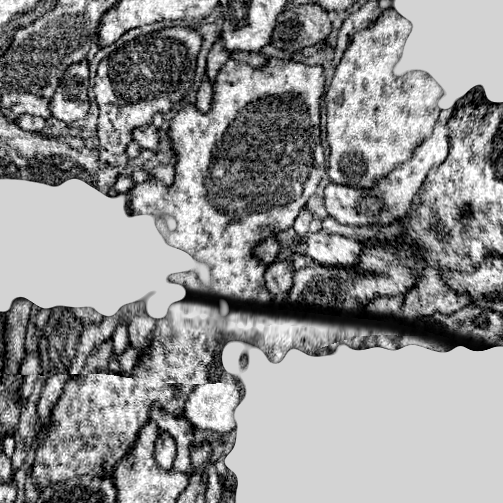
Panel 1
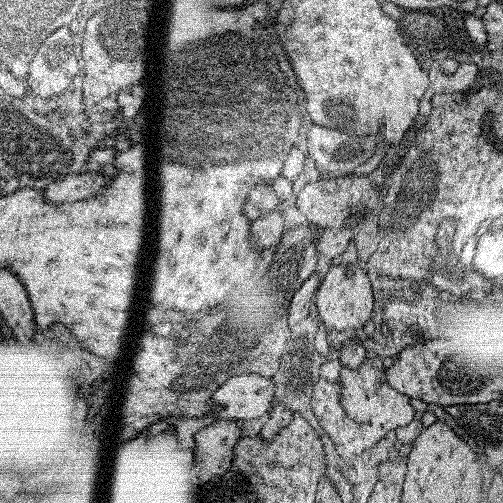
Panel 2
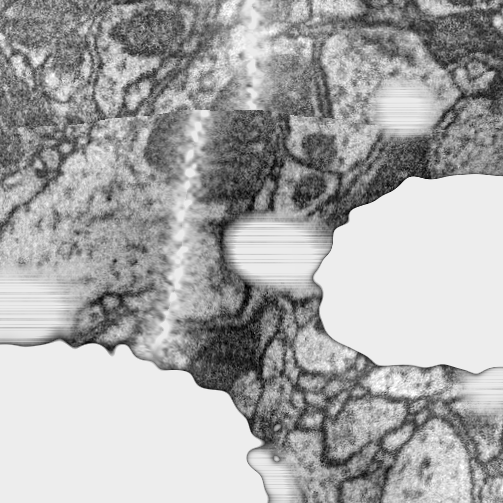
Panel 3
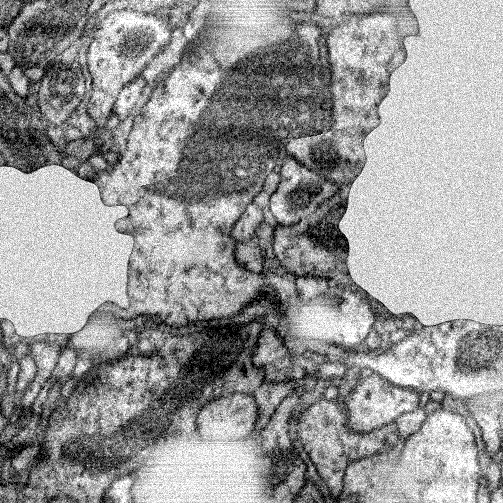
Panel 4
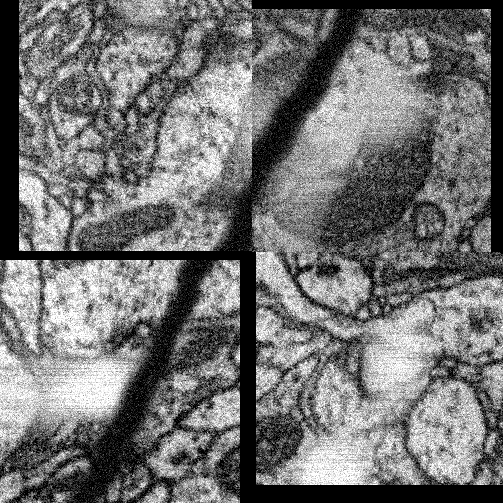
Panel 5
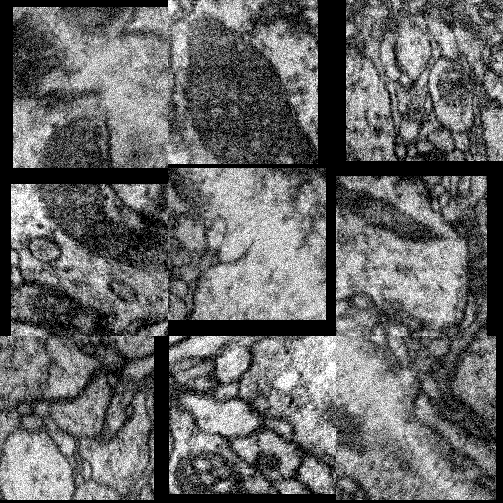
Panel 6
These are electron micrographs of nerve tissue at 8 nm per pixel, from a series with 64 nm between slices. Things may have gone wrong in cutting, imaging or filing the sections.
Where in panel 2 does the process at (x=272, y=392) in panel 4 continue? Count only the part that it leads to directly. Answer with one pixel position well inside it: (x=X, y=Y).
(x=280, y=416)

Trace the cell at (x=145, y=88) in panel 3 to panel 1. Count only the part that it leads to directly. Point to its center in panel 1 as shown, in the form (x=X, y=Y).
(x=147, y=137)

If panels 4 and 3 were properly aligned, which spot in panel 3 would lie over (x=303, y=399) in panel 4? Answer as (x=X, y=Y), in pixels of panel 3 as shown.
(x=295, y=424)

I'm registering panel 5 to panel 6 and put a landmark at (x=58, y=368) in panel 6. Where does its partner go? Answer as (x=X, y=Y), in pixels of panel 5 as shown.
(x=420, y=328)

